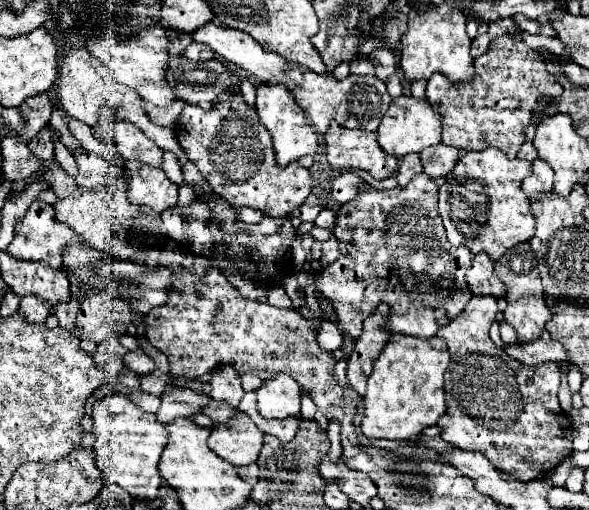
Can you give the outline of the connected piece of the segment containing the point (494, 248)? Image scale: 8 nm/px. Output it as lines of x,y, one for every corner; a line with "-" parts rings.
497,147
465,153
445,185
439,187
439,215
443,219
447,239
453,247
465,245
471,253
487,253
497,261
507,249
529,241
535,235
535,223
529,201
521,189
521,181
531,175
531,163
509,159

